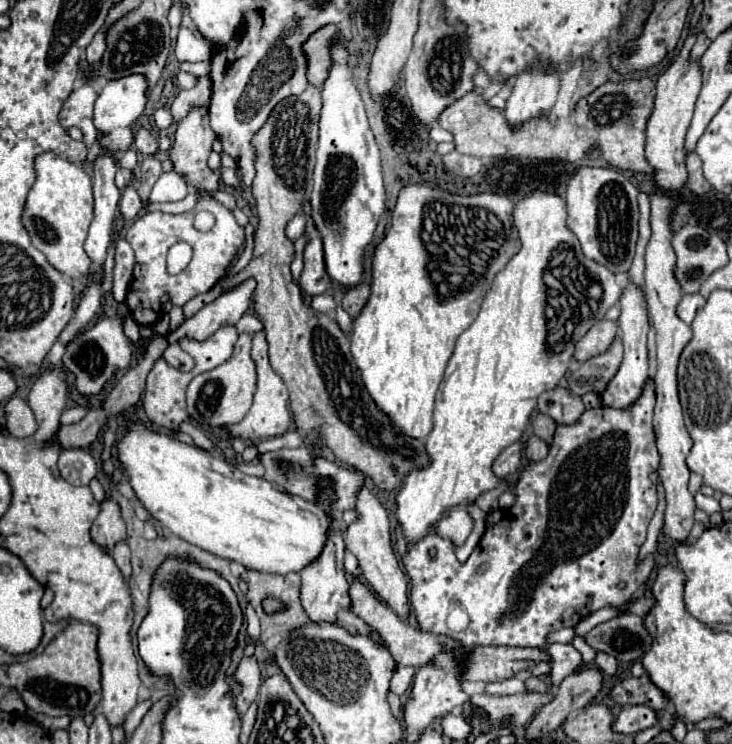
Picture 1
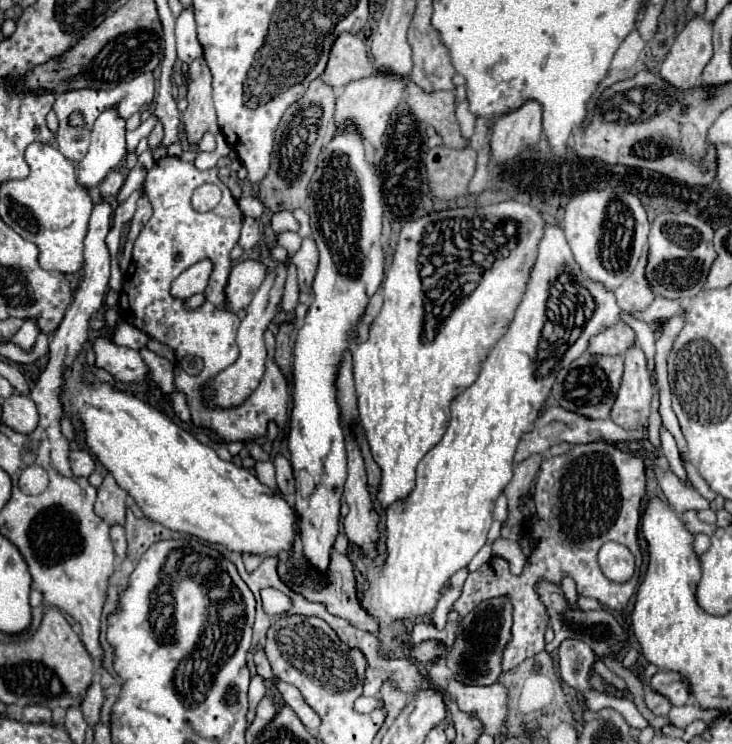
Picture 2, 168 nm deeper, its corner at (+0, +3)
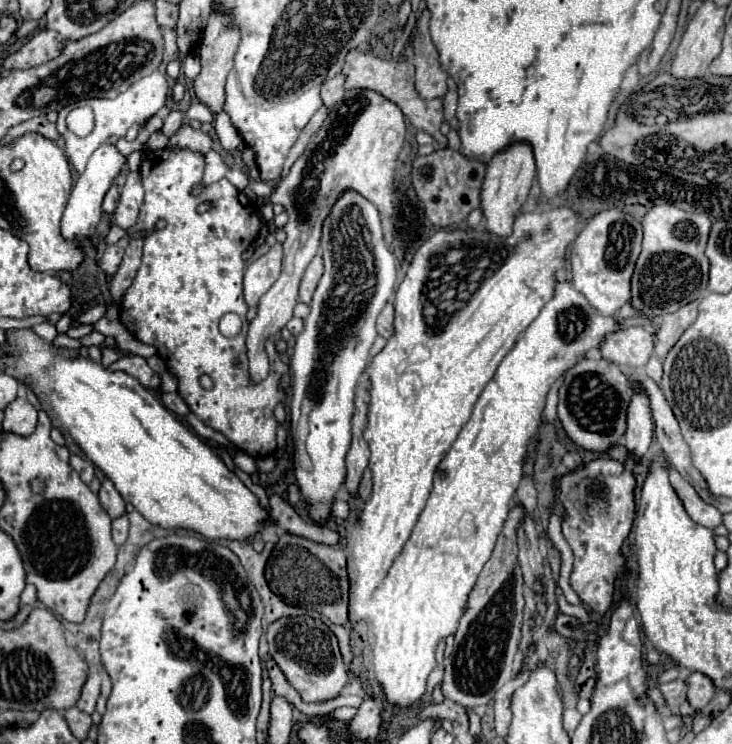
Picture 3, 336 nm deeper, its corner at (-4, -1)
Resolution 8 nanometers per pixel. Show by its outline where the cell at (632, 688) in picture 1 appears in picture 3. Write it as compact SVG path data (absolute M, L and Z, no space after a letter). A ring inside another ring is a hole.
M692 673L688 677L688 687L690 687L688 689L688 701L696 711L704 709L716 693L716 685L704 673ZM706 695L708 695L708 701L706 701Z

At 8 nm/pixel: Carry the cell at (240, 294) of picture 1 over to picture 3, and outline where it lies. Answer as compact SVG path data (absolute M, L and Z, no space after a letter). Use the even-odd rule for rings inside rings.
M276 243L266 255L248 265L244 273L244 297L250 307L256 307L260 297L274 285L282 267L282 243Z

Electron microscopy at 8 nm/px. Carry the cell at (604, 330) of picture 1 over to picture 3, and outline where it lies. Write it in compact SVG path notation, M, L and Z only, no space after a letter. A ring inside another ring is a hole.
M628 327L612 333L602 343L600 353L624 369L640 369L654 353L654 337L642 327Z

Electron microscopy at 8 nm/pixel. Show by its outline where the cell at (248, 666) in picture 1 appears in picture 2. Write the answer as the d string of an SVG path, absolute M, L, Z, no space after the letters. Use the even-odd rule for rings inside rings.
M254 675L250 681L250 689L248 689L248 721L254 719L254 711L258 701L266 695L266 681L260 675Z

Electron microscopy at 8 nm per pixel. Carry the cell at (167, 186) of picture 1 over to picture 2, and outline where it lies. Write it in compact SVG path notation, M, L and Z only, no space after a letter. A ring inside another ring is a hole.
M198 151L196 159L194 159L194 167L200 169L200 171L206 171L206 169L214 169L218 163L216 155L214 153L204 153L204 151Z

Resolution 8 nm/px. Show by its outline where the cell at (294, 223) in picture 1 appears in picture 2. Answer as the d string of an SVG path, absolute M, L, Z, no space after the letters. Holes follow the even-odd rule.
M280 211L272 217L272 229L274 229L274 233L284 233L284 231L296 233L300 229L300 223L290 211Z

